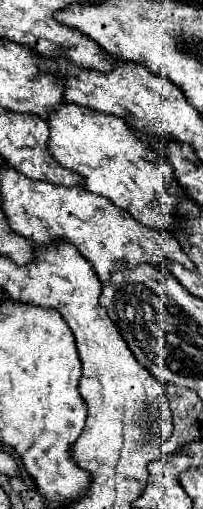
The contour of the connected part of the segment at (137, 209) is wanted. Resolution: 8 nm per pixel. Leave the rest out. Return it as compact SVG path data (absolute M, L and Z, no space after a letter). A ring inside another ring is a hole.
M61 104L61 108L57 108L53 116L49 116L47 124L47 148L51 156L63 168L79 174L83 178L85 190L109 198L115 206L127 210L149 228L167 232L177 228L175 196L183 190L173 176L173 168L165 162L161 154L149 150L127 126L125 120L121 120L119 116L109 116L105 112L93 112L91 108L79 104ZM167 190L169 198L165 198L163 204L157 206L153 200Z

